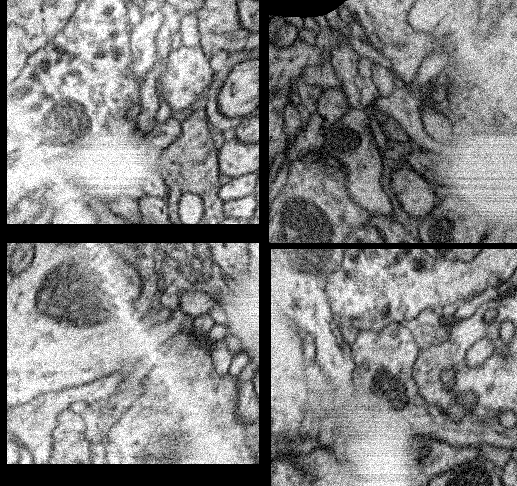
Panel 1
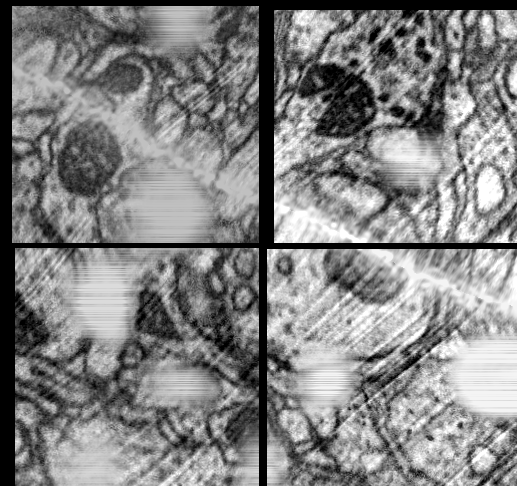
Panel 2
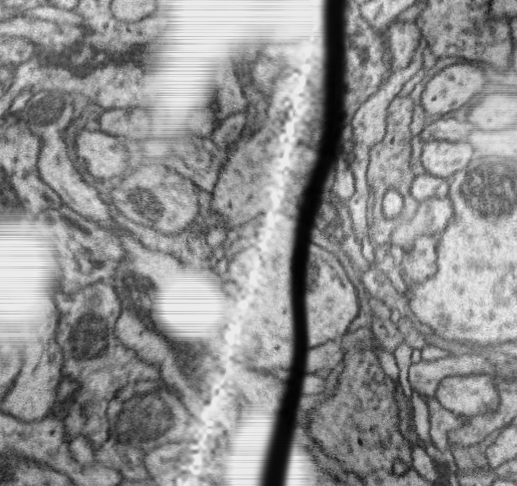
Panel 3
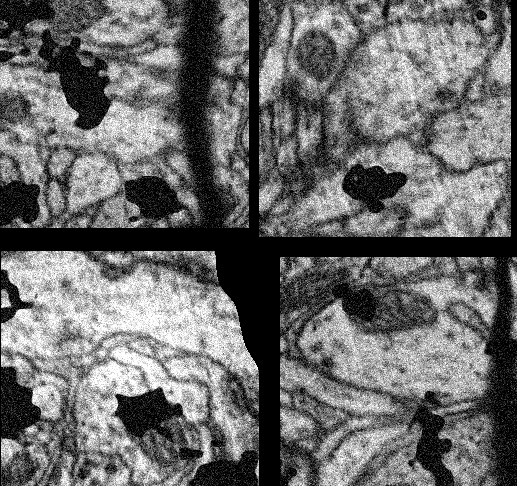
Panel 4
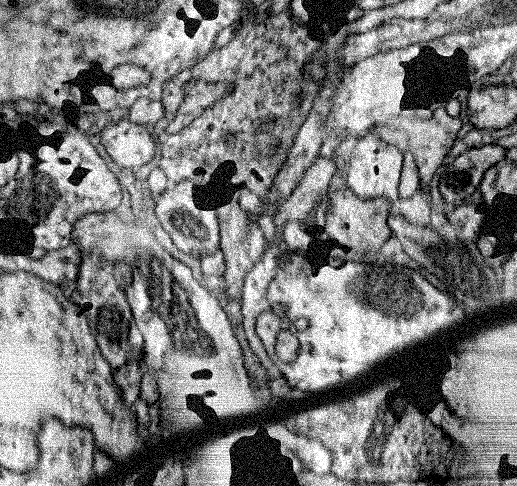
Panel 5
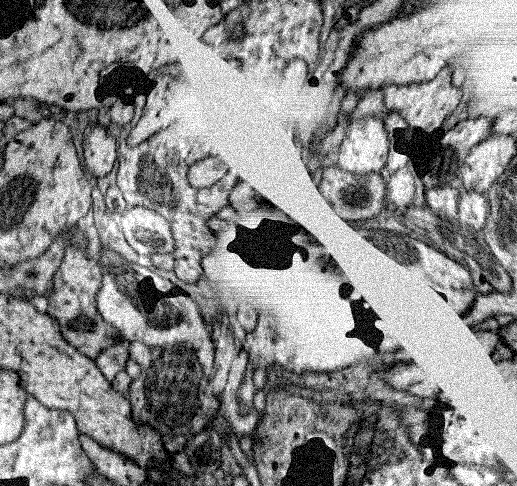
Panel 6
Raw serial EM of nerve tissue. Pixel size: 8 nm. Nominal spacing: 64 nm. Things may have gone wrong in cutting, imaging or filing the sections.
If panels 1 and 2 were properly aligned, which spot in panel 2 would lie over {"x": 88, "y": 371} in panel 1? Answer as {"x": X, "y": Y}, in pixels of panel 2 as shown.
{"x": 368, "y": 348}

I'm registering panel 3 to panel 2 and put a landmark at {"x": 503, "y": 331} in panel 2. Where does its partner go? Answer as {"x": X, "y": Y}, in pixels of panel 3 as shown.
{"x": 418, "y": 325}

